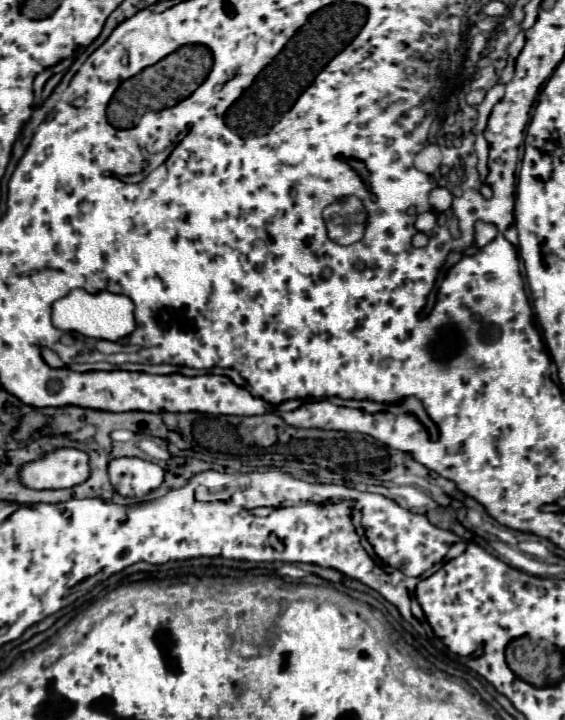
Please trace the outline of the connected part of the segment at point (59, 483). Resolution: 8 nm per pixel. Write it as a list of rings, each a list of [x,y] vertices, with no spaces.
[[[58,448],[20,468],[20,482],[34,490],[72,488],[90,476],[88,454],[76,448]]]

